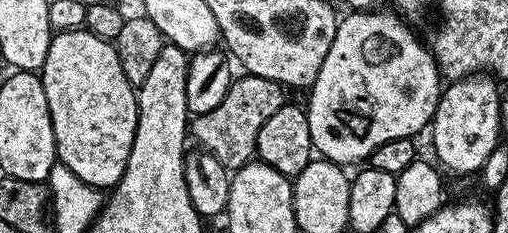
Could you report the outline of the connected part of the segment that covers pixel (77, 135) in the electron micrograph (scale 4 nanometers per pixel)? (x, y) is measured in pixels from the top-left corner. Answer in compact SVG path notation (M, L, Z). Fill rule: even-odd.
M85 30L57 33L51 39L50 45L48 46L48 58L44 58L44 66L40 70L40 75L42 85L44 86L44 94L48 98L48 110L52 118L52 130L54 131L54 146L57 159L61 163L66 164L68 170L72 170L72 174L76 174L76 178L88 182L93 188L99 190L113 189L114 185L120 182L120 178L128 166L128 154L132 150L132 142L134 141L136 126L138 125L138 93L134 85L130 84L128 78L125 77L124 70L121 69L121 62L115 45L111 41L100 38L96 34Z

